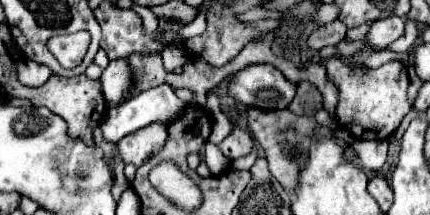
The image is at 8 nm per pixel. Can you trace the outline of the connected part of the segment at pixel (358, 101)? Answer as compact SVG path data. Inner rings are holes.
M339 57L323 59L327 69L327 79L339 89L337 119L353 135L363 135L365 139L387 139L401 123L401 119L411 111L407 103L409 75L407 67L399 61L385 63L379 69L351 69Z

